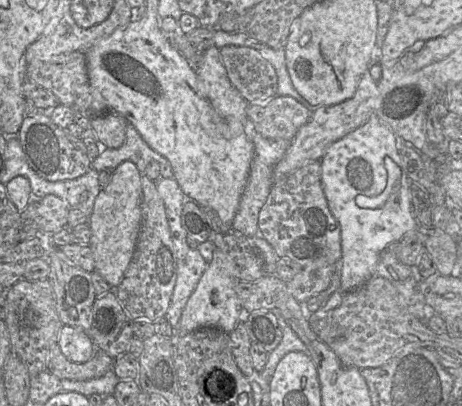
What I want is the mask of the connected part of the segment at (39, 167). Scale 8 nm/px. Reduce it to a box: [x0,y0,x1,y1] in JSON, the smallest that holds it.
[19,110,91,182]

